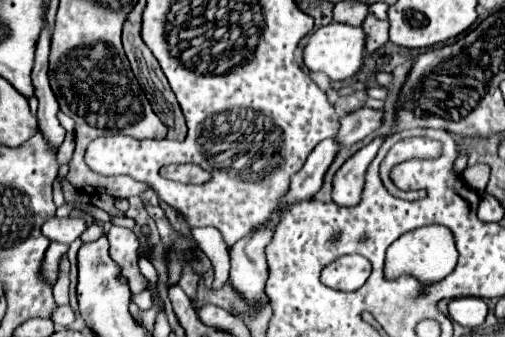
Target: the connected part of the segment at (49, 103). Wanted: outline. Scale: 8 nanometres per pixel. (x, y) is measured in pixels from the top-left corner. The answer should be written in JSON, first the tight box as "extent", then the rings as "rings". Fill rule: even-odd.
{"extent":[32,26,66,148],"rings":[[[44,26],[40,40],[36,44],[36,64],[32,70],[32,84],[34,84],[34,94],[38,98],[36,118],[38,118],[40,132],[42,132],[42,136],[46,136],[48,144],[52,148],[56,148],[62,144],[66,130],[58,122],[56,114],[60,112],[60,108],[58,108],[56,96],[48,84],[48,52],[50,52],[50,32]]]}

